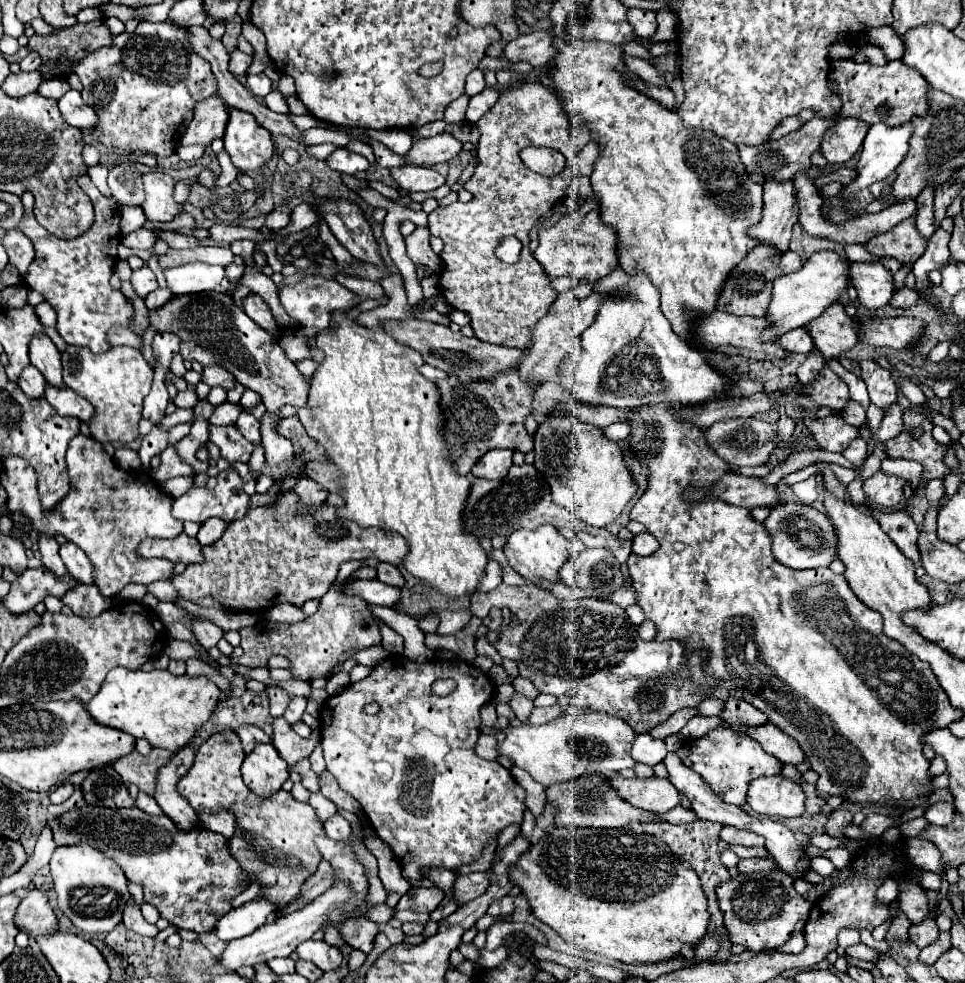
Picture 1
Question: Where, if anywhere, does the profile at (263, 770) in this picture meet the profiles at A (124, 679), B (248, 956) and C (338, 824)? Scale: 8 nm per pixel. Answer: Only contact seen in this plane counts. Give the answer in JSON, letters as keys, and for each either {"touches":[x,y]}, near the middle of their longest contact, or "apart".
{"A":"apart","B":"apart","C":"apart"}

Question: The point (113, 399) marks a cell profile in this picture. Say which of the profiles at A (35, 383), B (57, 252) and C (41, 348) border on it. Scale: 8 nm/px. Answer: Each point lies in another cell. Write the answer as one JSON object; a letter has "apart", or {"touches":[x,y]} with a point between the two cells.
{"A":"apart","B":{"touches":[90,348]},"C":{"touches":[62,370]}}

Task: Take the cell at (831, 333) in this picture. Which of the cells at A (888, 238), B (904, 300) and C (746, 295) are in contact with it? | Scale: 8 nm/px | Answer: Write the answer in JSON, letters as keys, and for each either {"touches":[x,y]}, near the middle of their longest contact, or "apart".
{"A":"apart","B":"apart","C":"apart"}

